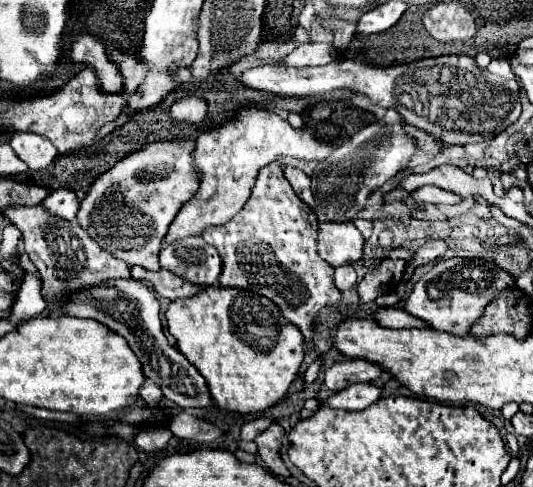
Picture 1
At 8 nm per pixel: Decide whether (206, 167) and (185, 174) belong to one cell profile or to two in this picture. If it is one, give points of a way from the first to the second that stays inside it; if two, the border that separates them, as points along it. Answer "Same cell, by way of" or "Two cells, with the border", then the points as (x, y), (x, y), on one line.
Two cells, with the border (177, 213), (181, 206), (193, 197), (193, 194), (195, 194), (199, 187), (199, 177), (192, 157), (196, 148), (196, 141)

